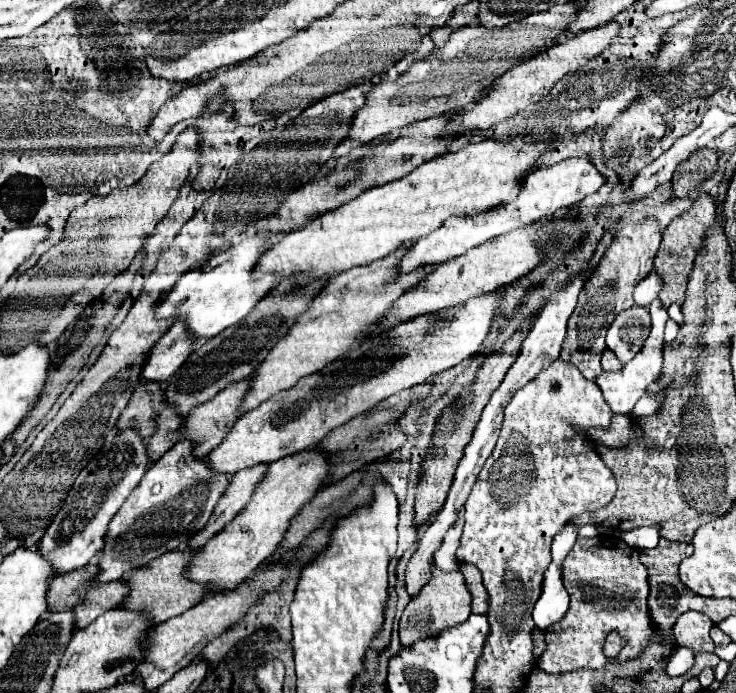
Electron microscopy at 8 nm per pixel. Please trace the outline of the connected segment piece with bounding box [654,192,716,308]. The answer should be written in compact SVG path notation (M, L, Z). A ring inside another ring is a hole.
M700 192L700 196L694 200L694 206L692 210L684 212L682 216L674 218L664 234L662 234L662 244L660 244L660 250L656 254L656 260L654 260L654 268L656 272L662 276L664 280L664 288L660 292L660 300L662 304L668 308L672 302L678 302L682 304L684 302L684 294L686 294L686 284L688 284L688 274L692 272L694 268L694 258L698 254L698 250L704 246L702 242L702 236L704 232L712 226L714 222L714 198L708 194L708 192Z

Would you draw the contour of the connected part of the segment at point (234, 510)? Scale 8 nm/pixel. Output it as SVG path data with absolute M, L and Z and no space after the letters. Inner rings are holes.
M258 464L254 468L240 470L232 478L232 484L228 484L228 492L224 492L224 500L220 500L220 504L216 504L216 512L212 512L212 520L208 520L208 524L200 532L196 532L192 540L188 540L190 550L206 544L216 532L220 532L220 528L224 528L224 524L228 524L244 508L260 478L266 476L266 470L266 464Z

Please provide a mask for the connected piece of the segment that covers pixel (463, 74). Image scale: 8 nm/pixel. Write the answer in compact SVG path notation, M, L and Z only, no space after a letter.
M570 2L570 4L564 4L564 6L552 6L550 10L546 12L538 12L538 14L530 14L528 18L520 20L520 22L512 22L504 28L498 28L498 30L486 30L482 26L464 26L456 32L450 34L448 42L444 46L436 46L432 52L428 52L422 60L414 62L404 74L400 74L396 80L380 80L364 98L364 106L356 112L354 120L352 120L352 126L350 126L350 132L348 136L338 144L338 148L334 150L334 156L346 156L348 150L352 146L358 146L358 144L366 144L394 128L402 128L402 126L408 126L412 122L418 122L418 120L428 120L432 116L438 116L442 112L456 112L456 110L462 110L466 108L468 104L474 104L480 96L482 96L482 90L484 88L490 88L494 84L496 78L500 78L510 66L514 64L522 64L524 60L530 60L532 54L538 54L540 50L546 50L548 46L554 46L558 42L558 38L562 36L566 24L574 18L572 14L574 12L574 6L578 2Z

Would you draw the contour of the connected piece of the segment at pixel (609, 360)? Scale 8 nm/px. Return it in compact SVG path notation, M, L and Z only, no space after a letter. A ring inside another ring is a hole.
M608 348L602 352L602 368L604 370L620 370L622 368L620 360L616 360L616 354L610 352Z

